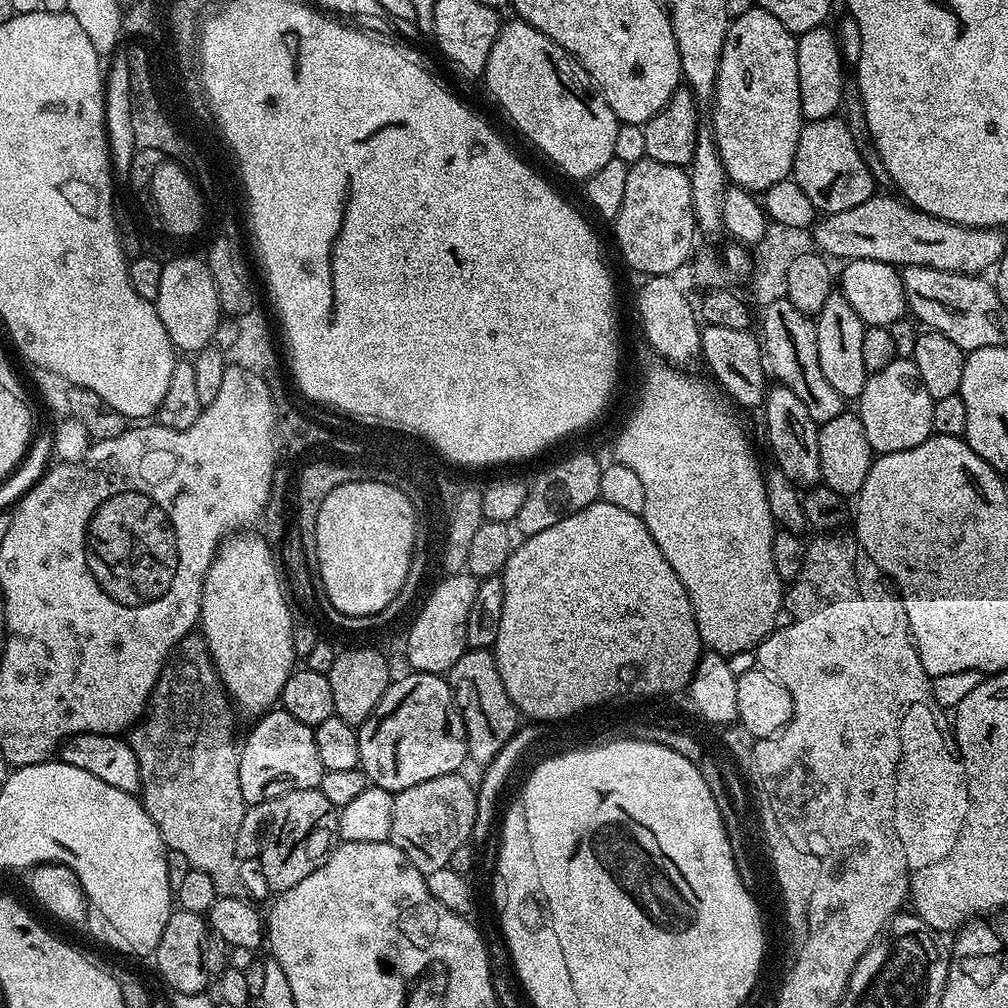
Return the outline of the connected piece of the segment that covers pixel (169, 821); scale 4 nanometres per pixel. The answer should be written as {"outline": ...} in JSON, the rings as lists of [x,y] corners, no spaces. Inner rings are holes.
{"outline":[[[189,634],[172,649],[143,716],[126,736],[134,750],[134,758],[138,758],[138,799],[146,814],[150,814],[154,826],[158,826],[165,849],[182,854],[194,868],[210,874],[221,896],[239,896],[245,891],[240,881],[240,868],[236,865],[236,843],[242,840],[246,805],[242,798],[242,782],[238,782],[240,753],[236,736],[232,733],[232,712],[233,705],[220,683],[208,647],[199,635]]]}

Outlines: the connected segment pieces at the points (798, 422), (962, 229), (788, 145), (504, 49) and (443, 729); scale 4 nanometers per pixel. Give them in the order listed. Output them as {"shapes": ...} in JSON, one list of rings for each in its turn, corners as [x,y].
{"shapes":[[[[782,383],[769,387],[767,397],[762,405],[764,412],[764,428],[768,431],[768,444],[772,447],[775,467],[778,467],[796,484],[800,490],[816,487],[820,479],[820,455],[818,454],[818,434],[820,429],[810,418],[810,410],[806,410],[802,398],[794,394]]],[[[873,194],[866,202],[862,202],[862,206],[853,206],[851,210],[821,215],[810,229],[812,240],[817,244],[813,245],[825,257],[837,256],[840,262],[873,260],[897,266],[924,266],[933,267],[934,270],[971,274],[984,274],[987,273],[987,268],[995,269],[999,265],[1002,254],[1006,251],[1003,231],[994,228],[967,228],[961,224],[939,220],[930,214],[920,212],[895,195],[892,195],[893,197],[880,195]]],[[[753,6],[746,14],[735,17],[728,25],[726,42],[716,79],[716,117],[710,121],[714,129],[720,156],[724,159],[724,173],[737,188],[747,188],[753,194],[763,194],[770,186],[789,179],[800,137],[800,91],[798,90],[797,37],[774,14]]],[[[512,18],[501,27],[498,38],[490,50],[490,58],[482,73],[488,92],[504,107],[504,112],[516,123],[516,128],[537,148],[545,152],[562,171],[580,182],[602,170],[606,162],[614,159],[614,138],[618,138],[620,121],[614,110],[592,83],[590,74],[558,42],[546,38],[542,30],[530,26],[525,20]]],[[[409,671],[408,676],[404,676],[401,680],[393,679],[389,683],[386,694],[382,694],[382,698],[378,702],[378,706],[374,706],[374,710],[366,717],[363,724],[358,728],[358,754],[360,755],[360,768],[365,776],[375,787],[386,790],[393,794],[406,790],[406,786],[418,786],[418,782],[426,782],[426,778],[438,778],[438,774],[450,774],[451,772],[460,772],[463,764],[468,760],[468,739],[466,738],[466,726],[464,719],[460,713],[460,709],[456,707],[456,699],[452,697],[452,688],[448,684],[447,679],[443,675],[435,672],[413,672]]]]}

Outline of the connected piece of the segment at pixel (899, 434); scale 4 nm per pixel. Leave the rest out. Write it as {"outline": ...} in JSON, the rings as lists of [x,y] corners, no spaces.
{"outline":[[[897,358],[890,362],[890,366],[871,373],[858,397],[858,415],[866,430],[866,442],[870,442],[873,453],[910,450],[926,442],[933,435],[933,403],[926,386],[922,386],[922,374],[918,374],[918,366],[910,358]]]}

